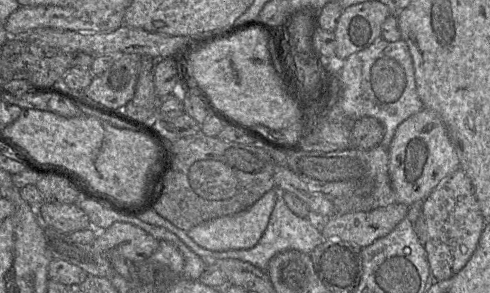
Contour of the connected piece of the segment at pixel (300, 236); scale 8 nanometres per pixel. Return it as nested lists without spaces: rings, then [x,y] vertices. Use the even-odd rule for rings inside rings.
[[[279,196],[277,199],[272,213],[269,218],[267,227],[261,236],[258,243],[249,249],[239,249],[239,250],[225,250],[225,251],[212,251],[205,249],[198,244],[196,244],[184,230],[181,230],[174,226],[171,222],[160,216],[156,211],[150,209],[142,213],[139,217],[140,220],[163,227],[168,231],[175,234],[190,250],[195,254],[200,256],[206,262],[215,261],[218,259],[238,259],[241,261],[248,262],[253,266],[266,270],[269,261],[276,254],[286,251],[286,250],[297,250],[303,253],[310,254],[322,241],[323,237],[320,231],[319,220],[309,217],[299,217],[295,215],[285,204],[283,199]]]

